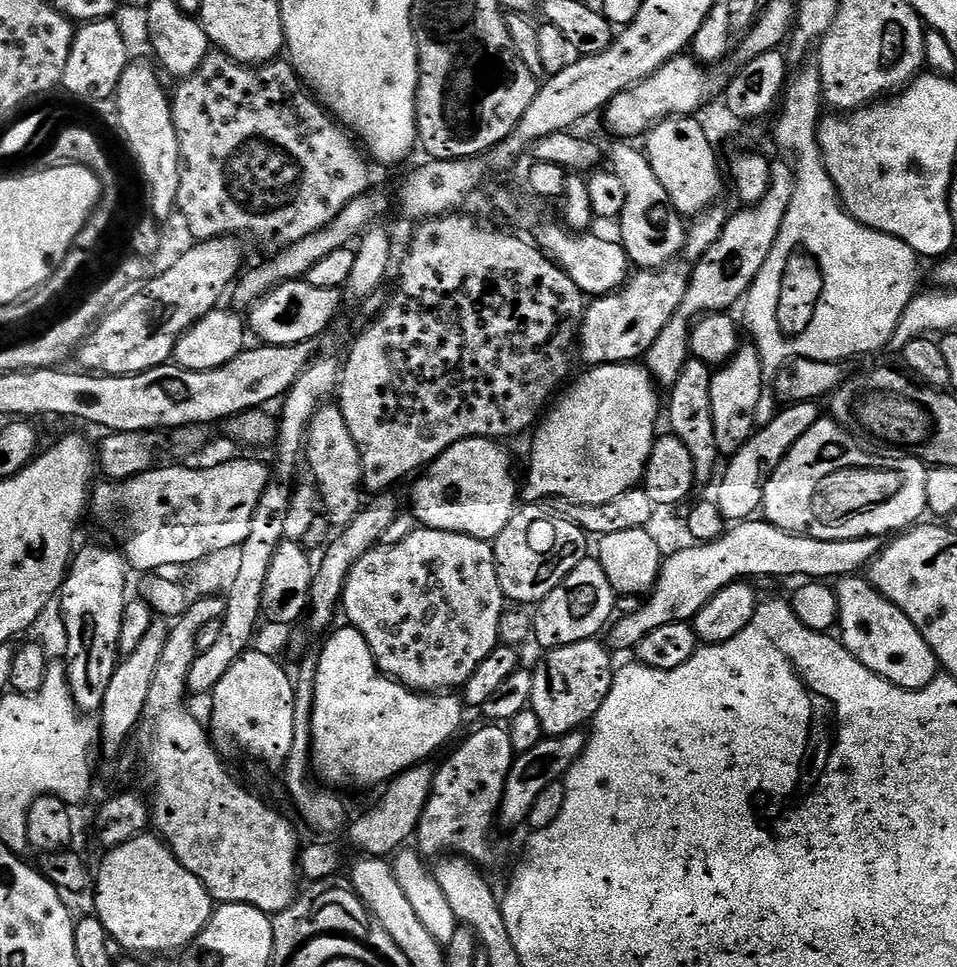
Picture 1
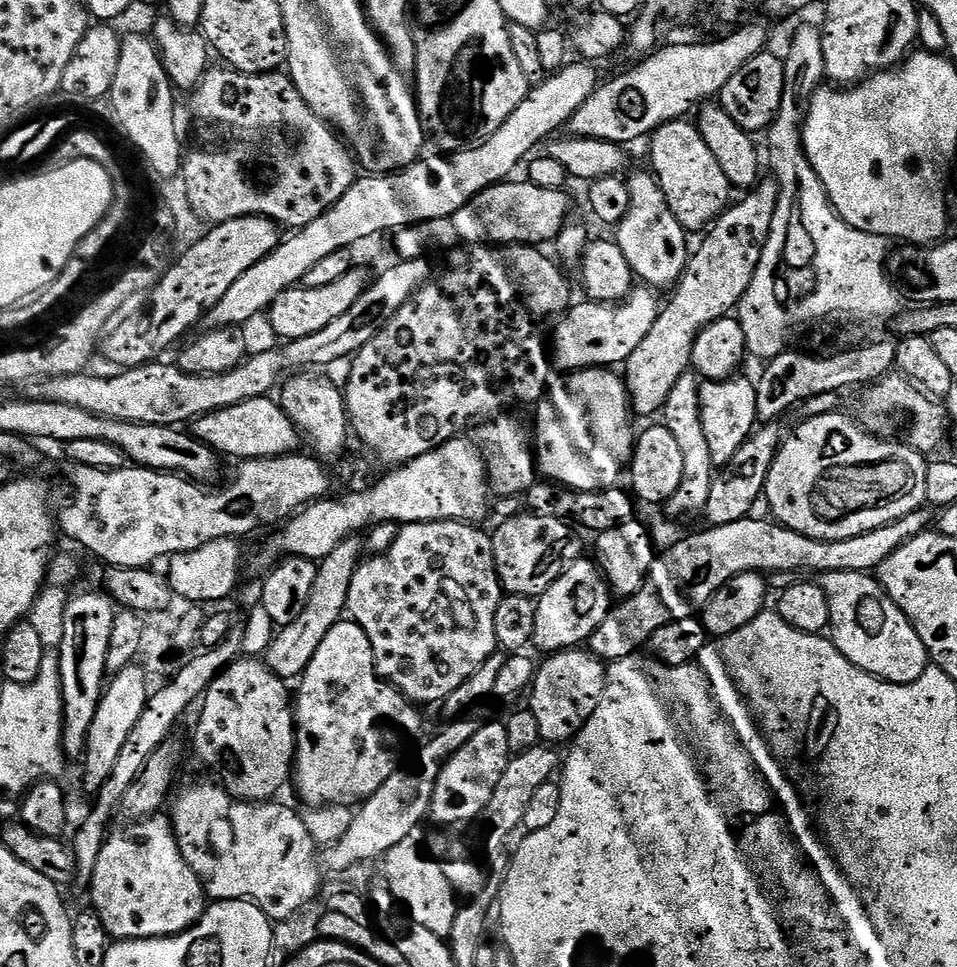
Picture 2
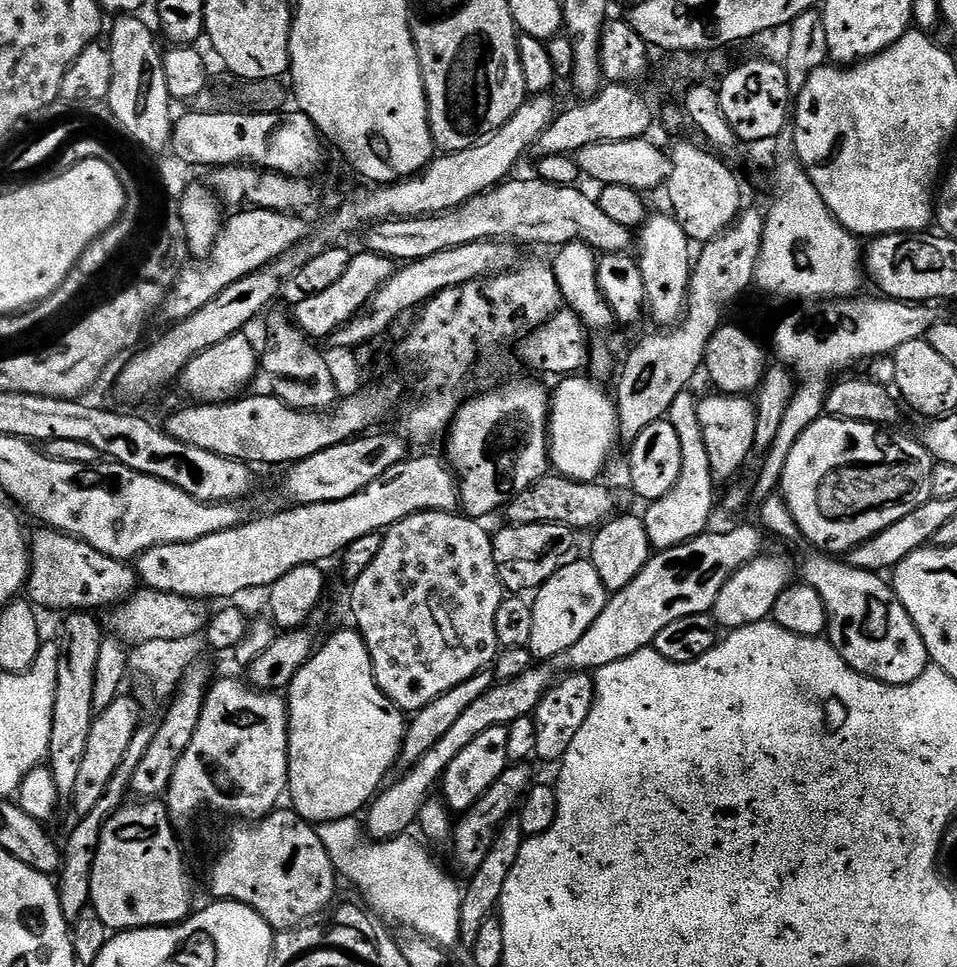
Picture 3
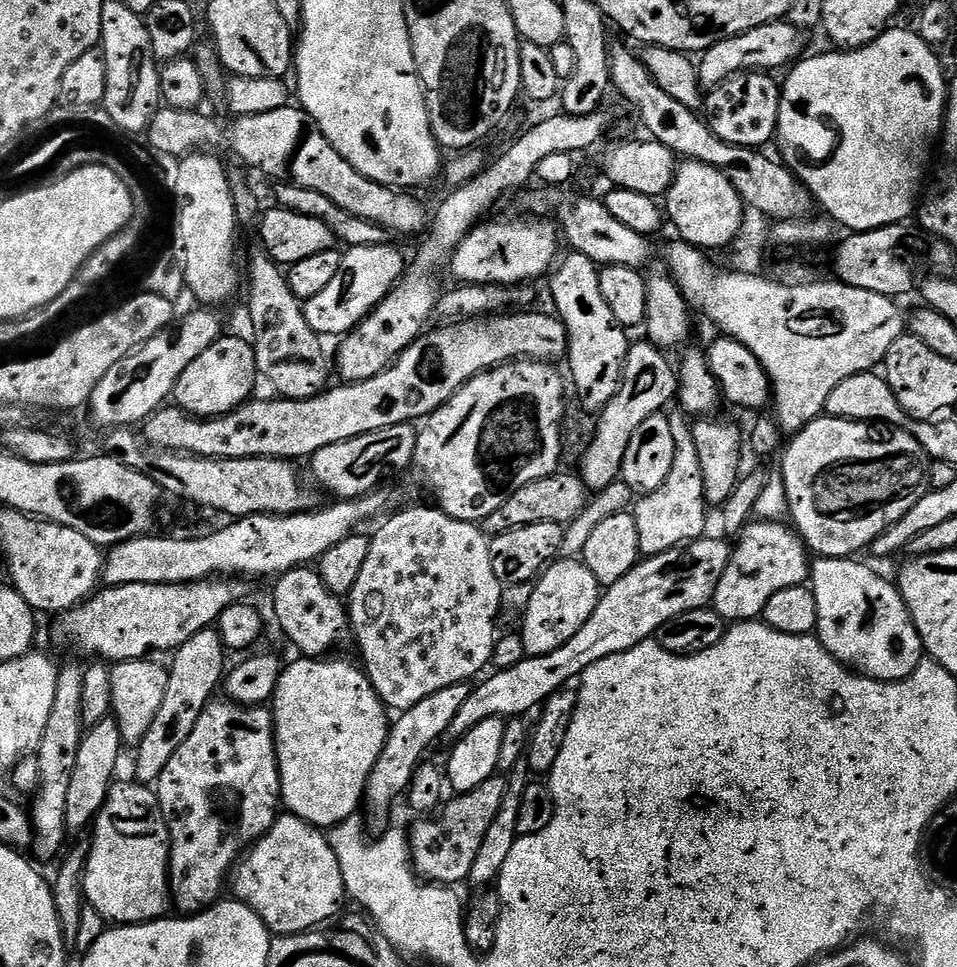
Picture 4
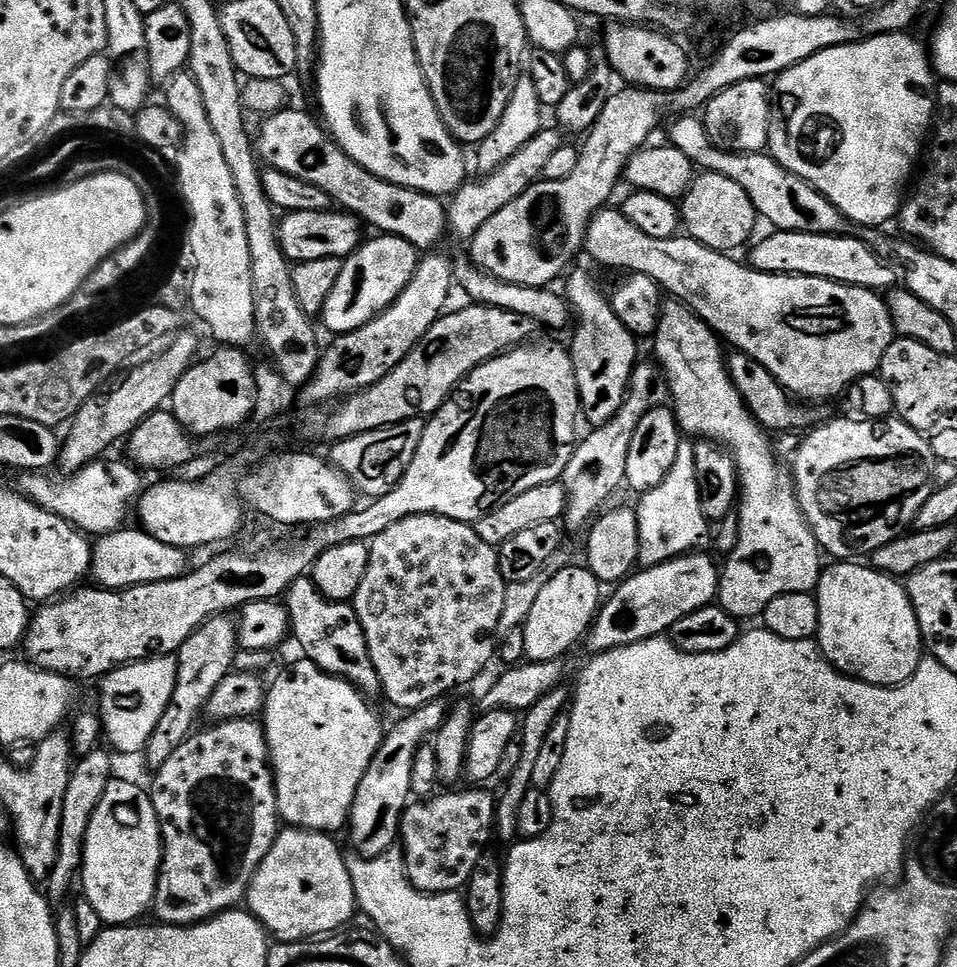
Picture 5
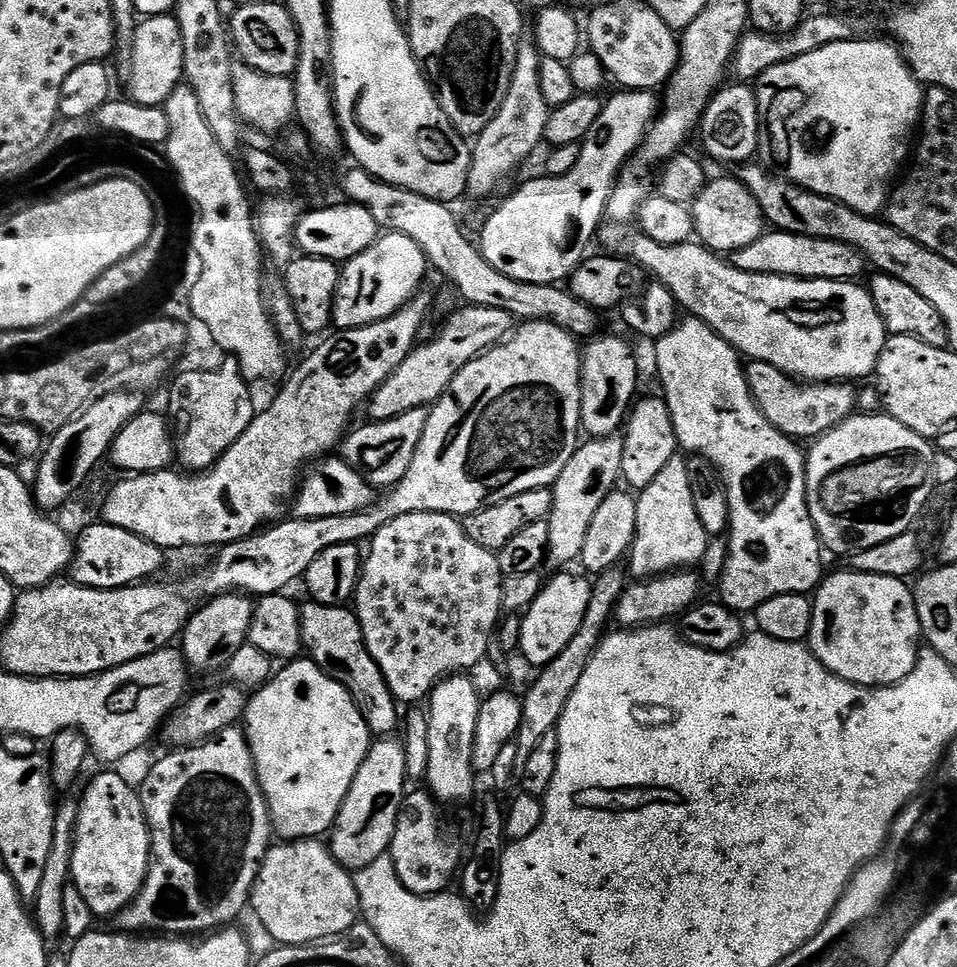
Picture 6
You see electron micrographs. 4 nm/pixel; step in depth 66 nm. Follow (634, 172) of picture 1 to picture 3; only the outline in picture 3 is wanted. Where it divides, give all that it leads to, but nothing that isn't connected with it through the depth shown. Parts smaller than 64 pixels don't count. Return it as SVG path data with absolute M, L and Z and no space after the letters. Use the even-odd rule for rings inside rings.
M672 215L650 216L643 221L639 229L640 236L638 232L638 259L642 270L642 282L646 282L648 295L646 312L648 316L652 315L656 326L672 326L683 317L688 303L688 283L692 281L694 248L682 226L678 226Z

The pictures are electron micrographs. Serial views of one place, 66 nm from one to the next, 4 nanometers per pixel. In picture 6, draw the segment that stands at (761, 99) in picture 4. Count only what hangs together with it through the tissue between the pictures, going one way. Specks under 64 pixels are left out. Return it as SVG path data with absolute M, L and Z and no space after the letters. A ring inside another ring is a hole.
M744 82L730 84L721 87L704 107L698 125L698 137L700 136L700 144L710 159L717 160L720 164L743 166L760 151L760 111L755 87Z

